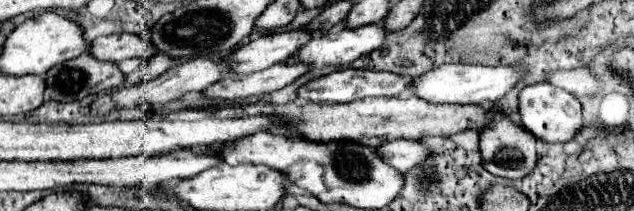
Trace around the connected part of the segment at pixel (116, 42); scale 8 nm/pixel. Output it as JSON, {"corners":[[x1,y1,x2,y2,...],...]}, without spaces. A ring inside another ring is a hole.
{"corners":[[111,34,111,36,103,36,103,38,95,38,91,42,91,54,107,60,107,62,121,62,127,58,119,58,119,56,153,56,157,50,155,46,151,46,151,42,143,40,139,34]]}

